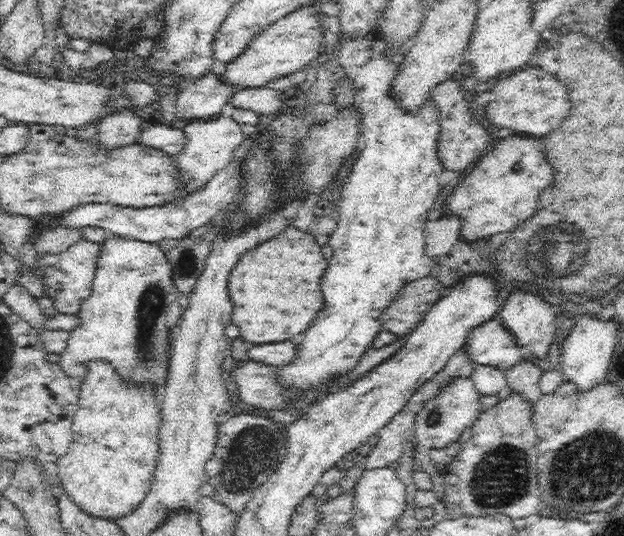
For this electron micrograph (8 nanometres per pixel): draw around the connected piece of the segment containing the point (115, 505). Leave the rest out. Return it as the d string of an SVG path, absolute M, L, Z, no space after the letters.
M93 359L85 361L82 365L84 376L80 379L79 404L71 422L72 442L69 452L57 462L58 480L82 510L102 518L116 520L138 508L151 487L160 456L162 387L156 383L128 381L108 360Z

